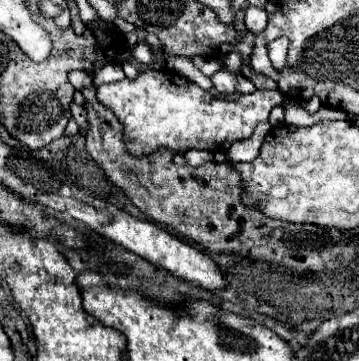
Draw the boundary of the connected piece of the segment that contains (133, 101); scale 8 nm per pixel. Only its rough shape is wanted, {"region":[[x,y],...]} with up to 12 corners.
{"region":[[172,70],[102,84],[134,156],[226,152],[284,102],[220,100]]}

